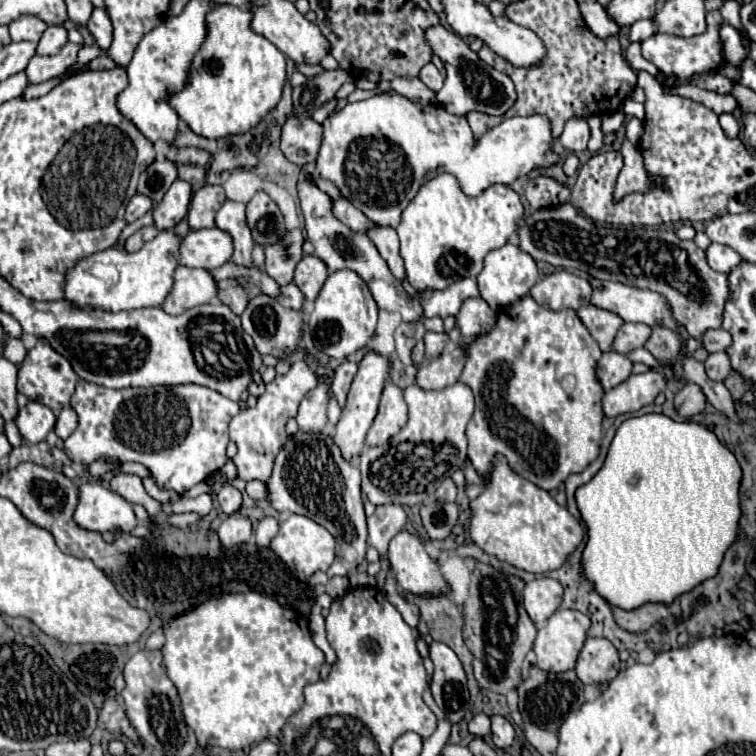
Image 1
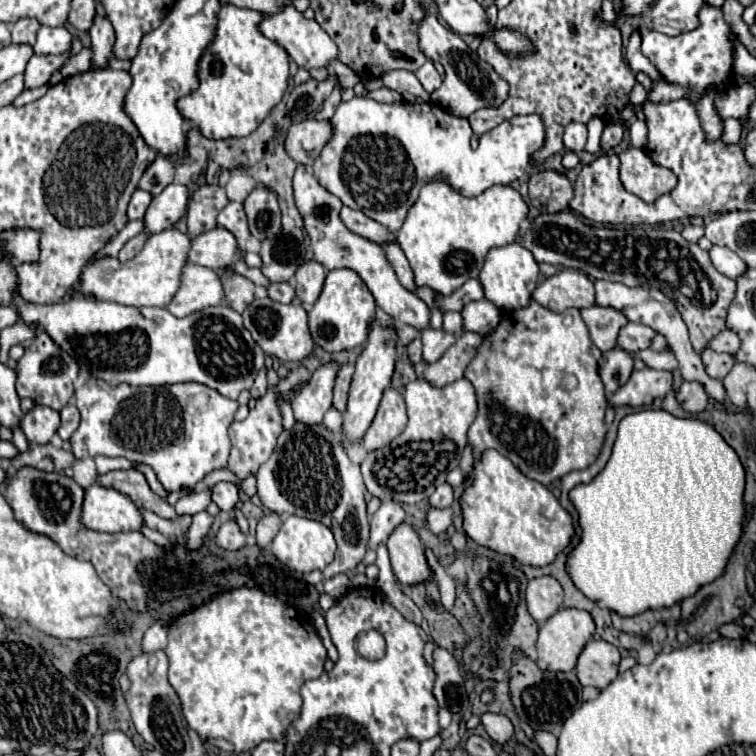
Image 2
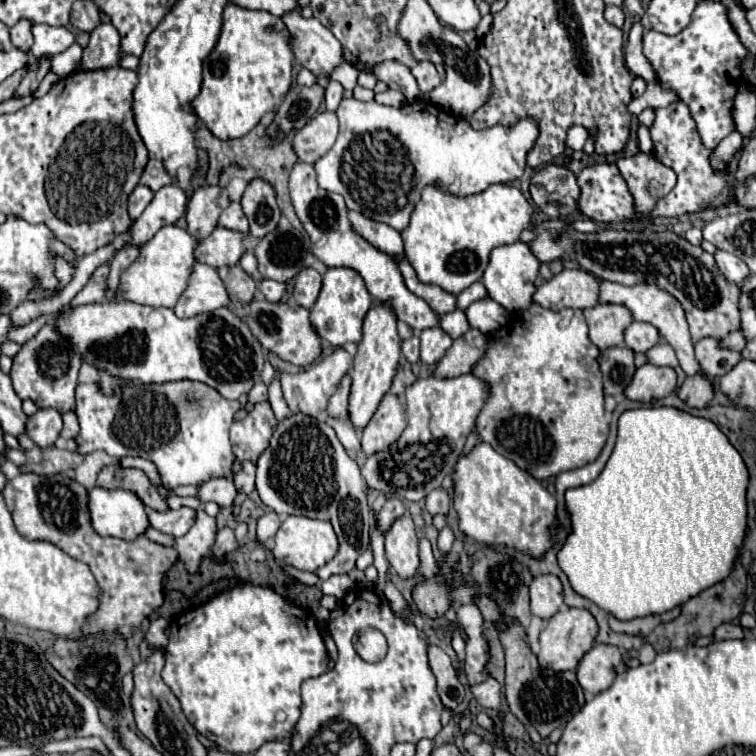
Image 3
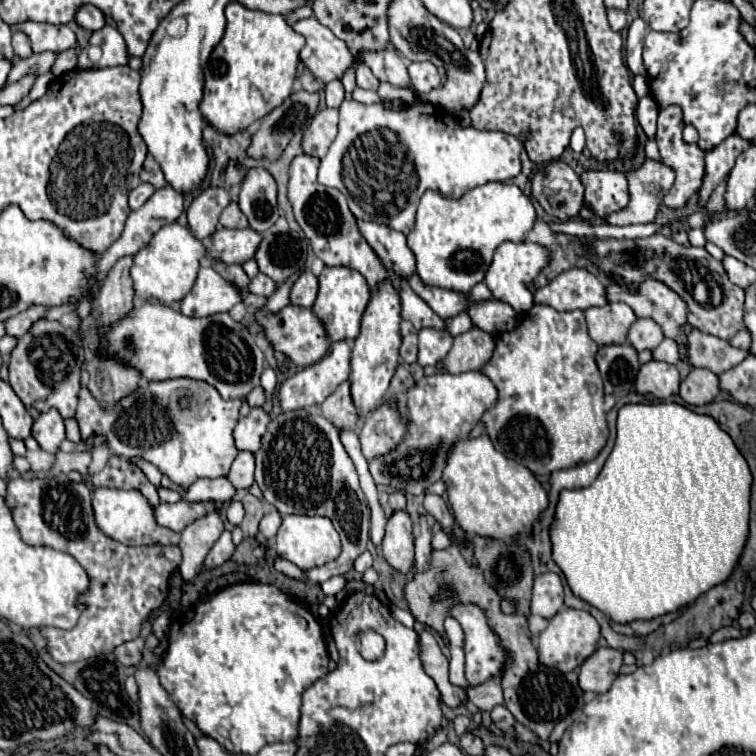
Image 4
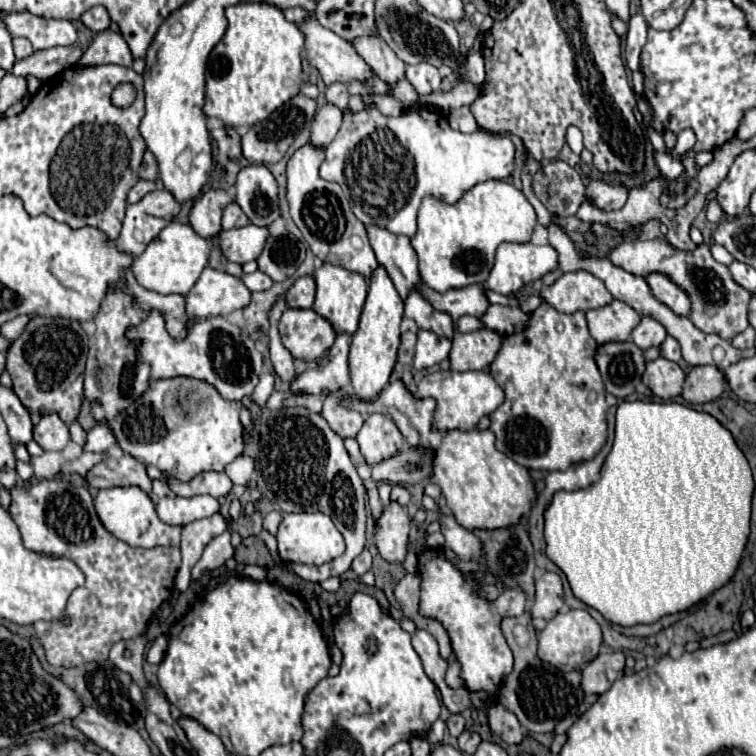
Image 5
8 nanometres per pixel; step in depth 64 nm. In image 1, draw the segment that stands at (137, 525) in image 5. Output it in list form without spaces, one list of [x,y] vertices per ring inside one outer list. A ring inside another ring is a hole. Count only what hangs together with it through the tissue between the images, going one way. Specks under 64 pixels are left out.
[[[84,482],[78,486],[74,522],[92,532],[130,532],[136,526],[136,516],[130,502],[126,502],[120,494],[108,490],[100,482]]]

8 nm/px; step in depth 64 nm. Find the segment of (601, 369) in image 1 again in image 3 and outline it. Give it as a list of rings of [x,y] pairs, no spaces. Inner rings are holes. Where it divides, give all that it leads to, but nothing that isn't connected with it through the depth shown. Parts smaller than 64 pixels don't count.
[[[626,346],[606,348],[598,356],[598,364],[604,376],[604,394],[616,396],[630,384],[634,374],[634,352]]]

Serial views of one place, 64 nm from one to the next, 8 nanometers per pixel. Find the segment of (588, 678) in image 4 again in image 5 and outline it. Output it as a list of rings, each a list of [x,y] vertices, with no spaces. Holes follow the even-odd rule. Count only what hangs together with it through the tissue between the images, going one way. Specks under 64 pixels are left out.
[[[608,652],[598,654],[582,668],[582,690],[586,694],[604,694],[614,680],[622,676],[624,670],[624,654]]]

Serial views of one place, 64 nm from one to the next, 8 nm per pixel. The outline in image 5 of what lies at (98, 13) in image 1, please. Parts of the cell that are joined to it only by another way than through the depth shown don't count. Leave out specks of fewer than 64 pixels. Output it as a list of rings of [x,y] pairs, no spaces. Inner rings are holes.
[[[114,30],[98,32],[92,40],[92,44],[86,48],[82,58],[78,60],[80,66],[100,66],[100,64],[120,64],[120,66],[132,66],[132,54],[122,38],[122,34]]]

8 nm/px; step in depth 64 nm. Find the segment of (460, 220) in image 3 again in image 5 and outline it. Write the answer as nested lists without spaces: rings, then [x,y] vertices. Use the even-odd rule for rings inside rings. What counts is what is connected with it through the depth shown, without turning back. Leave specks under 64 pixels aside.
[[[502,180],[476,184],[456,204],[426,196],[418,210],[418,232],[410,238],[418,254],[420,278],[438,292],[486,282],[496,248],[502,242],[530,242],[534,226],[536,212],[528,198]]]

